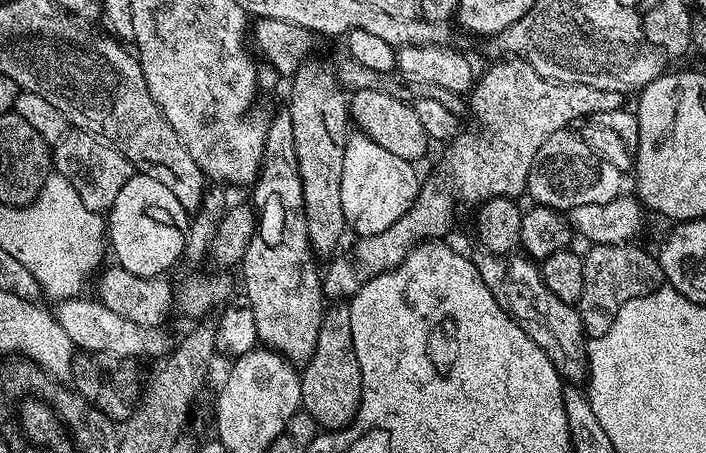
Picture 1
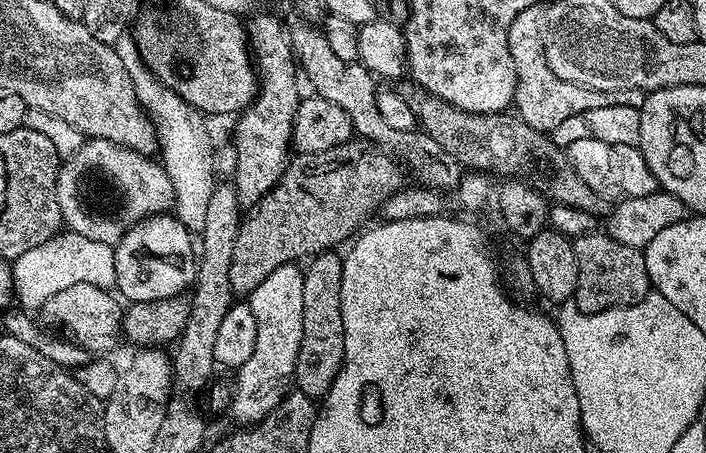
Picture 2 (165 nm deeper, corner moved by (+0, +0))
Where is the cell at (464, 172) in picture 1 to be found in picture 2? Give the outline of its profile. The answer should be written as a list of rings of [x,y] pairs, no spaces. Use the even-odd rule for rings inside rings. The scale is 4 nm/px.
[[[536,3],[508,27],[508,45],[510,58],[514,58],[516,71],[516,99],[515,111],[534,130],[551,134],[553,130],[566,118],[574,114],[582,114],[582,110],[594,110],[598,106],[634,106],[640,109],[644,104],[645,93],[642,90],[618,90],[617,92],[603,92],[590,90],[586,86],[578,86],[574,82],[566,82],[550,70],[550,62],[546,62],[544,49],[544,29],[546,27],[546,8],[543,3]]]

